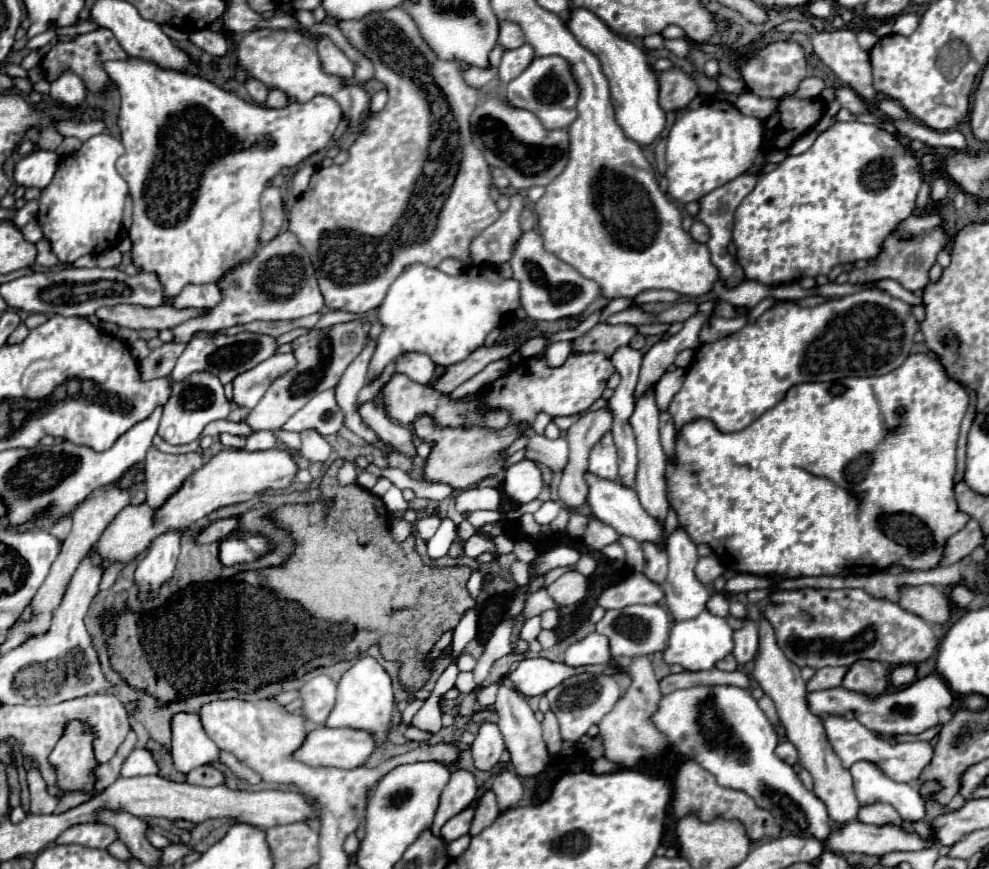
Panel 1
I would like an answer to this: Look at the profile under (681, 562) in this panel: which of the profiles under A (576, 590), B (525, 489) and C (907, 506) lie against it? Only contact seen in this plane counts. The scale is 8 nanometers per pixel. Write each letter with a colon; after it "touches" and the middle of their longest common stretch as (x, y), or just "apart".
A: apart
B: apart
C: touches (688, 534)

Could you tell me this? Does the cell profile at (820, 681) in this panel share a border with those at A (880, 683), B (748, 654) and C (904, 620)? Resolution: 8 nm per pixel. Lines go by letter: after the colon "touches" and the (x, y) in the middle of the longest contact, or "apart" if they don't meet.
A: touches (844, 677)
B: apart
C: touches (832, 666)

